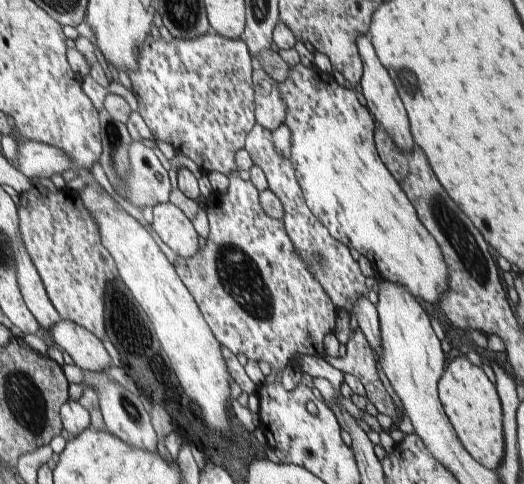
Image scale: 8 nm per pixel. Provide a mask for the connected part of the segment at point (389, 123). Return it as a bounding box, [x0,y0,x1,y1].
[357,34,415,152]

